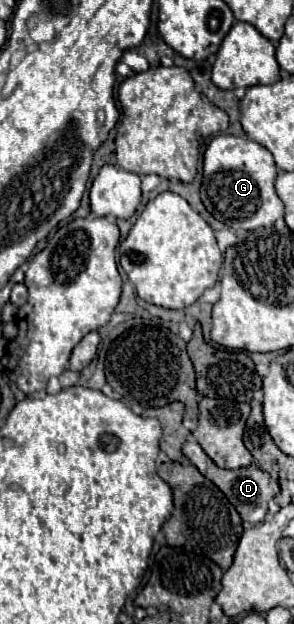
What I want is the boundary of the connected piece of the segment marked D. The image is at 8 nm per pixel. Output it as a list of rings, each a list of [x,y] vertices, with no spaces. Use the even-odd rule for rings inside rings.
[[[187,442],[183,446],[183,454],[191,460],[191,464],[201,474],[205,474],[227,496],[227,500],[235,506],[235,510],[241,514],[241,518],[245,522],[257,524],[257,522],[261,522],[267,516],[267,504],[269,504],[269,498],[273,498],[273,488],[271,488],[271,496],[269,496],[269,474],[267,472],[263,472],[257,466],[247,466],[247,468],[237,468],[237,470],[217,468],[215,462],[203,452],[203,448],[197,442]]]

